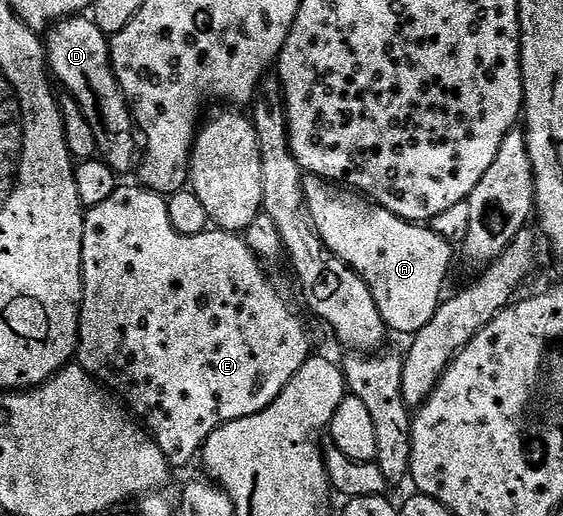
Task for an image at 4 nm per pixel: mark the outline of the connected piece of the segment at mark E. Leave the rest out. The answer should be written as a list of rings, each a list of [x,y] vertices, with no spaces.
[[[142,184],[116,185],[109,200],[90,207],[83,219],[83,299],[79,305],[79,344],[77,362],[96,382],[102,384],[112,395],[125,403],[126,409],[145,427],[151,439],[161,448],[172,467],[187,466],[196,461],[205,441],[218,426],[245,416],[261,412],[293,380],[293,376],[312,357],[311,338],[303,322],[291,311],[291,306],[279,295],[279,290],[267,279],[264,263],[250,250],[238,233],[218,228],[208,228],[202,234],[185,236],[173,228],[169,220],[167,198],[147,189]]]

